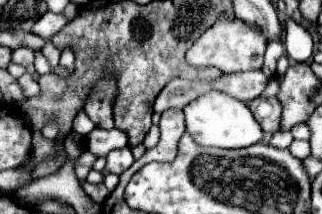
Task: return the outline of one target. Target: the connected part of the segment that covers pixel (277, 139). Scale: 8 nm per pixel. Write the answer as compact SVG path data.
M279 131L279 133L275 133L271 137L271 145L273 147L279 147L279 149L287 149L291 141L293 141L293 135L289 131Z

